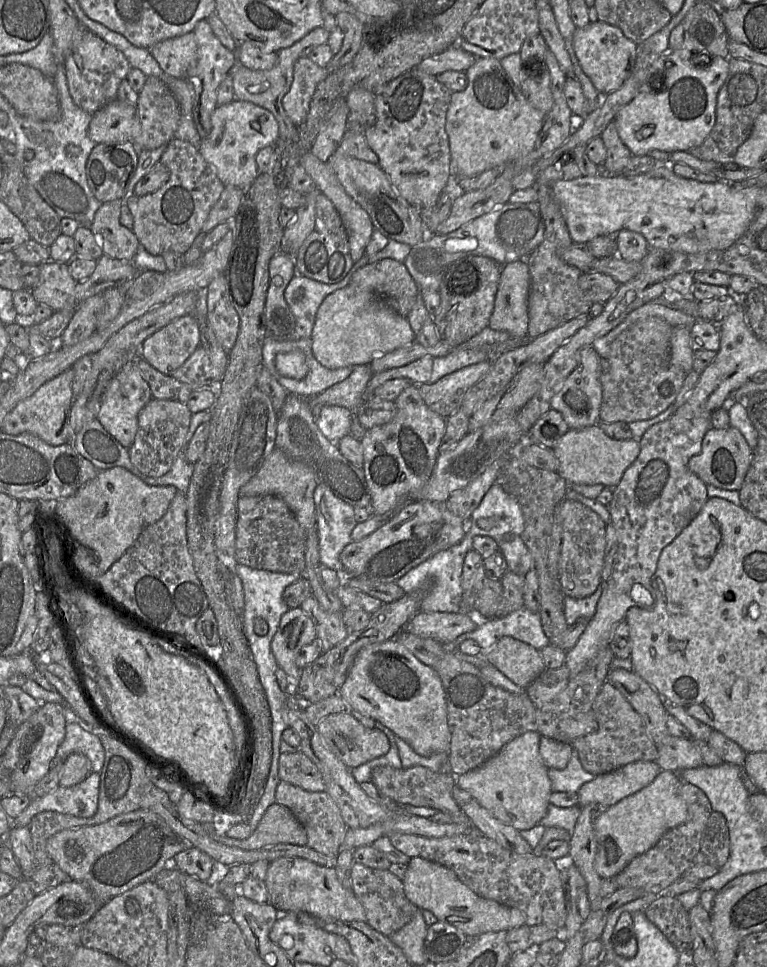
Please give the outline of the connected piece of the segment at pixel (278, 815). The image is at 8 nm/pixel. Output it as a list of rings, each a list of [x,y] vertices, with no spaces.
[[[278,803],[268,807],[257,828],[247,839],[235,839],[226,835],[217,837],[214,834],[213,822],[202,823],[202,826],[215,840],[243,850],[257,850],[276,844],[307,845],[304,827],[286,806]]]

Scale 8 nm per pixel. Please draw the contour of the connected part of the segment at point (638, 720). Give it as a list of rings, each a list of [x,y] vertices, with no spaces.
[[[606,681],[597,694],[593,710],[598,728],[572,742],[583,768],[594,775],[605,774],[637,761],[655,761],[658,750],[648,735],[641,716],[622,693]]]

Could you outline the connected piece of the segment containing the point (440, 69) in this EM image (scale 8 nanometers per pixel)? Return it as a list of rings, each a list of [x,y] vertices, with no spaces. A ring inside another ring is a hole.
[[[451,46],[445,51],[422,60],[417,68],[430,75],[438,75],[448,70],[465,72],[475,62],[476,56],[462,48]]]

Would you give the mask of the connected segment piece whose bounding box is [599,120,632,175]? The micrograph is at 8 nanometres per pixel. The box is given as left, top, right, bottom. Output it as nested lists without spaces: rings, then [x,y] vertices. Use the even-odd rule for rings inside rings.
[[[611,121],[599,136],[606,148],[606,159],[602,167],[605,174],[620,175],[626,167],[632,153],[619,137],[616,124]]]

